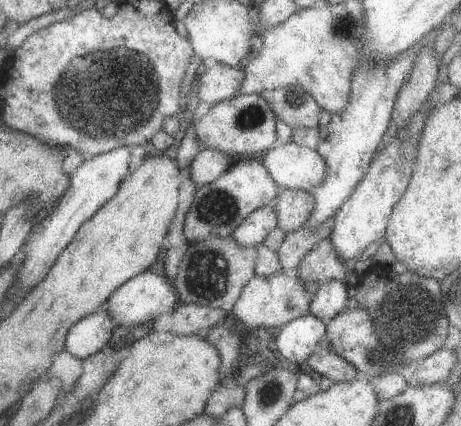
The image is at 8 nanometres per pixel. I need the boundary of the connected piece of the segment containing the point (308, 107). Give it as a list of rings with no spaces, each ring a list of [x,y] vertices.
[[[301,86],[271,90],[269,108],[277,116],[277,120],[285,122],[291,130],[315,128],[319,114],[323,112],[319,104]]]

